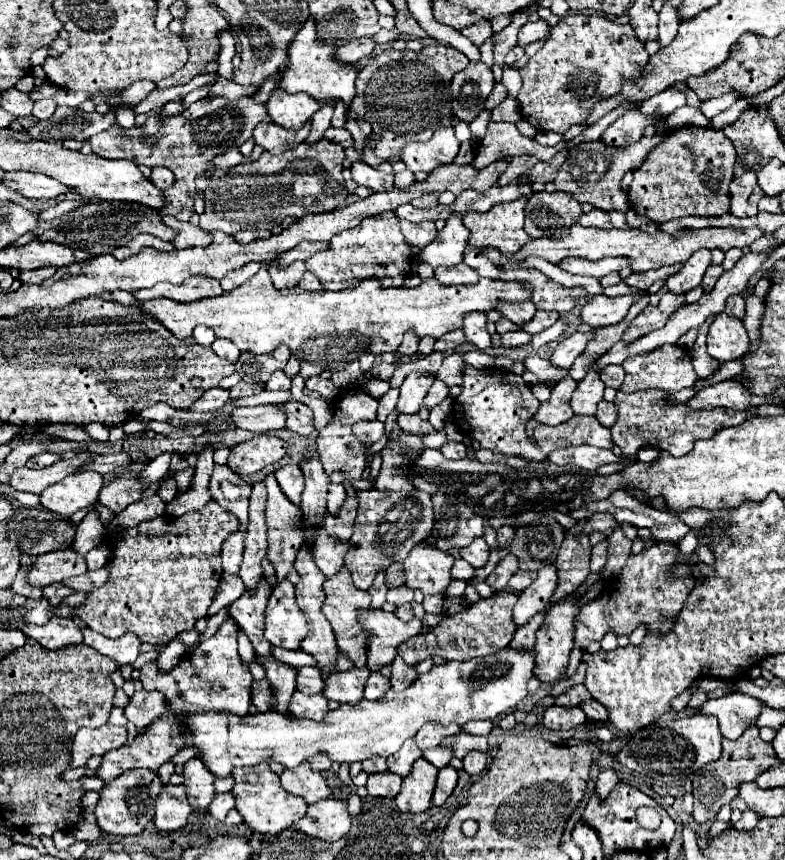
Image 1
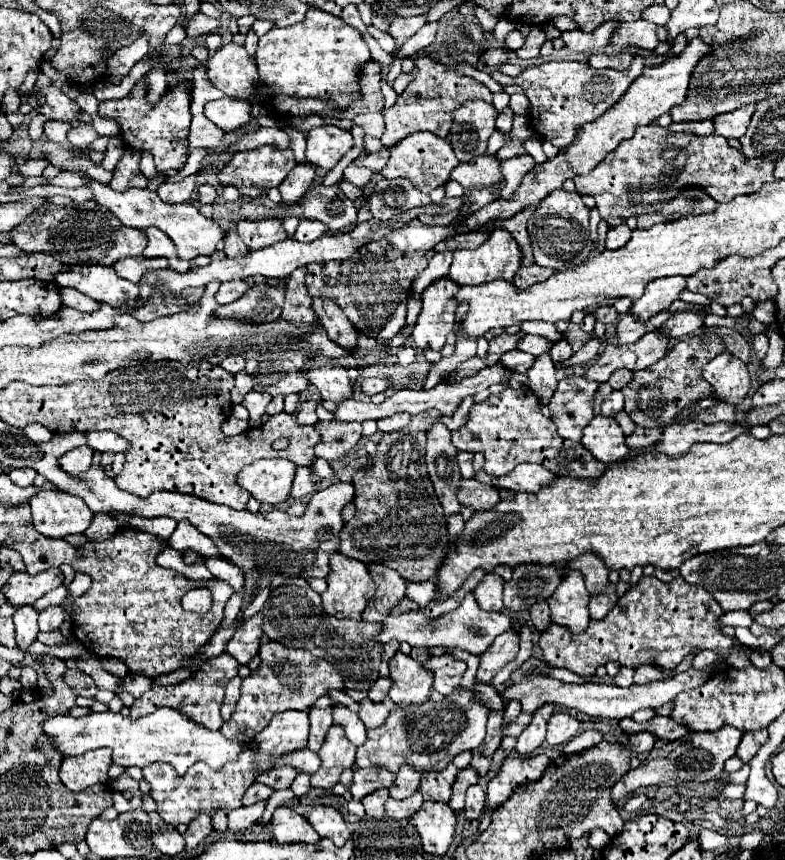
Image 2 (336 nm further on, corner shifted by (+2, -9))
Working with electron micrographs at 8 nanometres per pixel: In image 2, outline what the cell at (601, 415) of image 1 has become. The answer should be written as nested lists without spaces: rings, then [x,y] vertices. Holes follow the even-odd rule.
[[[636,427],[636,431],[632,435],[626,435],[626,445],[630,449],[638,449],[638,447],[648,447],[652,443],[656,443],[660,439],[662,431],[660,429],[648,429],[648,427]]]

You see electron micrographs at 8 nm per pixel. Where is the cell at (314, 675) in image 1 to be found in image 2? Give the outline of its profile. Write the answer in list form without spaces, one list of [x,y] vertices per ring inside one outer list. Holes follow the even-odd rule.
[[[336,703],[336,705],[332,705],[332,715],[334,715],[334,723],[344,727],[346,737],[350,739],[350,743],[362,745],[366,741],[366,727],[354,711]]]

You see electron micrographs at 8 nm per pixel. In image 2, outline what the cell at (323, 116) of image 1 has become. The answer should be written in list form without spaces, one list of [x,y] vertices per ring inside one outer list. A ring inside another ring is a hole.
[[[296,163],[294,171],[290,171],[290,175],[282,181],[282,185],[278,187],[282,193],[282,201],[284,203],[294,203],[298,201],[314,183],[316,177],[316,167],[310,163]]]

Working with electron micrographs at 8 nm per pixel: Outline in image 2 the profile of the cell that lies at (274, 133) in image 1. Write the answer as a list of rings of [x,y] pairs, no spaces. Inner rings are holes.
[[[262,145],[258,149],[250,149],[250,151],[242,151],[236,153],[218,173],[218,179],[222,185],[236,185],[240,189],[242,195],[246,197],[258,197],[262,193],[266,193],[270,187],[278,187],[286,175],[290,173],[290,169],[296,165],[294,153],[292,149],[278,149],[274,145]]]

